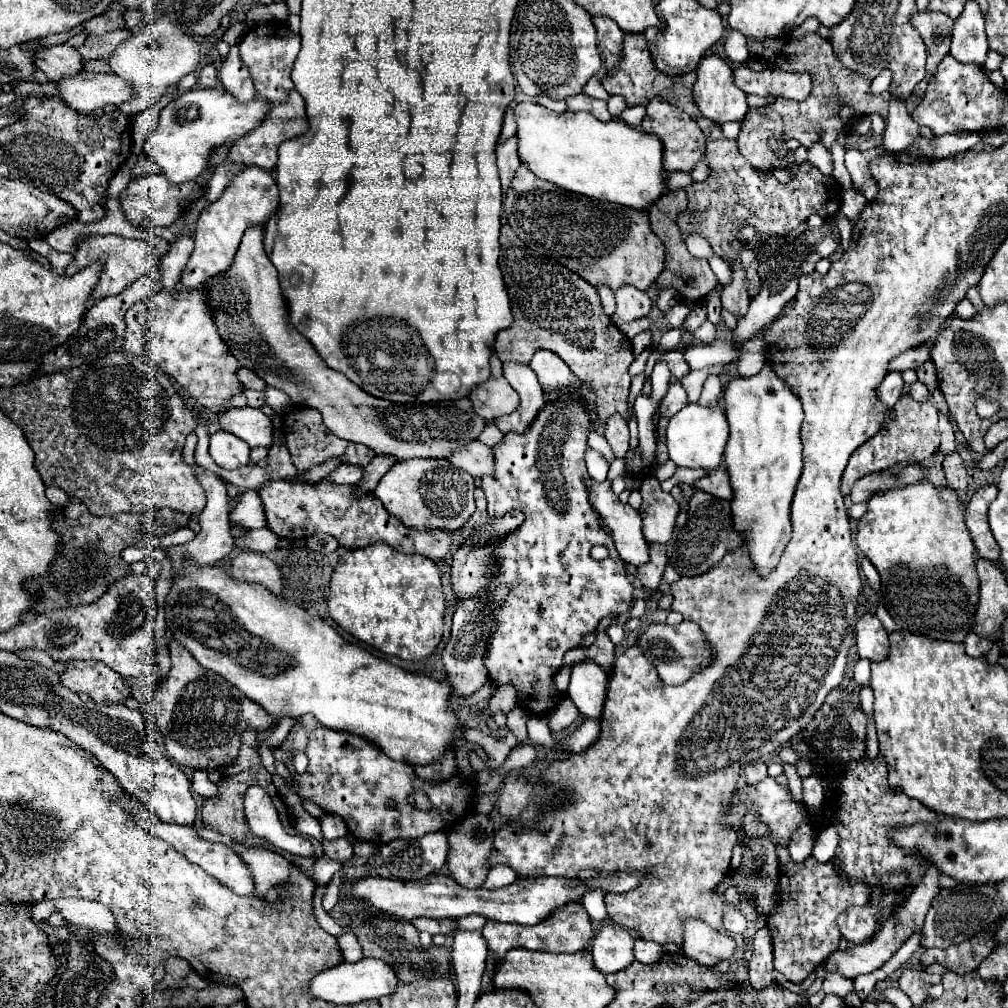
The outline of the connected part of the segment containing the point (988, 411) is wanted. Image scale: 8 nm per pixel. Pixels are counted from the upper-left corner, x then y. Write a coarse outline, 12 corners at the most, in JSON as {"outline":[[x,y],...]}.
{"outline":[[978,398],[976,410],[982,418],[998,412],[998,402],[990,398]]}

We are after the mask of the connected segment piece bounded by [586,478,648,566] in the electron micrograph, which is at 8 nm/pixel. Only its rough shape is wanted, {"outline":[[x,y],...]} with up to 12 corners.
{"outline":[[586,480],[590,504],[628,564],[648,560],[640,514],[610,480]]}

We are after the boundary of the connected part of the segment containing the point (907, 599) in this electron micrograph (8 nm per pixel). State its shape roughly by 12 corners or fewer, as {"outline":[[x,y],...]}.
{"outline":[[948,486],[872,496],[856,542],[900,630],[964,642],[980,582]]}

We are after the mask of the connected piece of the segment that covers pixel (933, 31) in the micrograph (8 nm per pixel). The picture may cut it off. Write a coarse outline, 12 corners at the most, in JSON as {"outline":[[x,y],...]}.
{"outline":[[916,10],[910,22],[926,44],[928,76],[950,52],[954,20]]}

